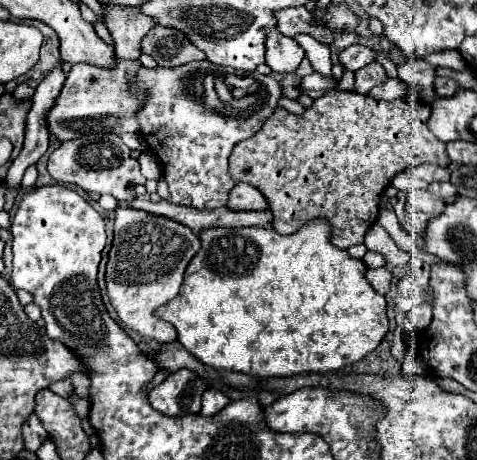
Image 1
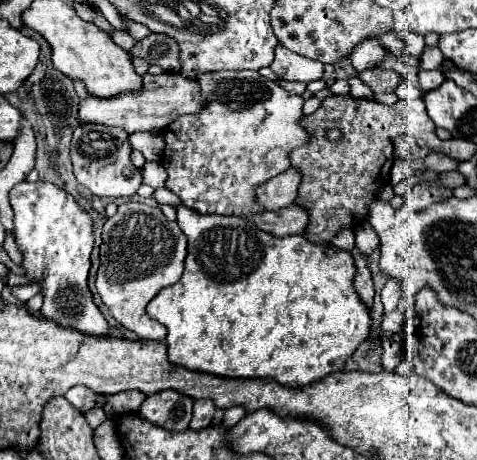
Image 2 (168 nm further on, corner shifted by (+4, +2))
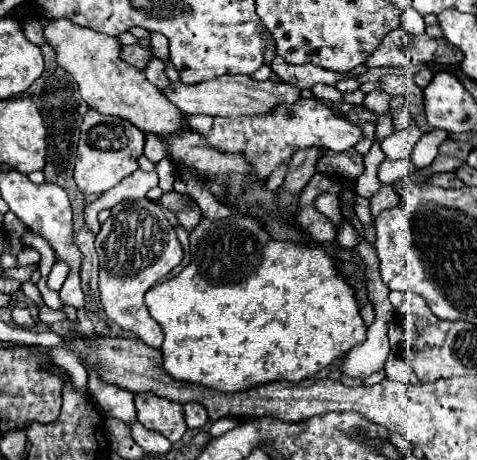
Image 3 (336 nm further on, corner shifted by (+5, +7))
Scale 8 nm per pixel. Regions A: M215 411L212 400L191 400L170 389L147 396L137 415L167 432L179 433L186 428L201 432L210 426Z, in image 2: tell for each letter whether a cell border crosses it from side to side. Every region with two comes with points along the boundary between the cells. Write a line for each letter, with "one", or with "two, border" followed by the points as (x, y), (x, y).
A: two, border (194, 400), (192, 403), (192, 415), (188, 424), (189, 427)

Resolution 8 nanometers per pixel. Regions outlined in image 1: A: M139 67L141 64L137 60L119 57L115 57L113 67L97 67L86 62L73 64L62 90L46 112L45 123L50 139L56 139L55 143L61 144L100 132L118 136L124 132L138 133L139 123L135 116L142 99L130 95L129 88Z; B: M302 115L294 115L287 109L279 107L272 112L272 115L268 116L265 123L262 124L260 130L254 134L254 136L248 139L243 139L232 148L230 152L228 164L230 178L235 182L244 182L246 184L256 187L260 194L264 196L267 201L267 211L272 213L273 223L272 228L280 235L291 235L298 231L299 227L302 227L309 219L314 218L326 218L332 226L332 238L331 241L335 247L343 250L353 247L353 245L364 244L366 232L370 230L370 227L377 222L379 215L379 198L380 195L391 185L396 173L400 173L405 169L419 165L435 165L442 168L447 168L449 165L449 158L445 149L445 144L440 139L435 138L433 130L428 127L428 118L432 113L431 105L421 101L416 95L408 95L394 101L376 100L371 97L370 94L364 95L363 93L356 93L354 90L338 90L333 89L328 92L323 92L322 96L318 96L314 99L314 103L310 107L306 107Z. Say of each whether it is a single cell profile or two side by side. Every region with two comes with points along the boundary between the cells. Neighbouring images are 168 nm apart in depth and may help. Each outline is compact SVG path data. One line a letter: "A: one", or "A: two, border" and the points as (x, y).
A: one
B: one

